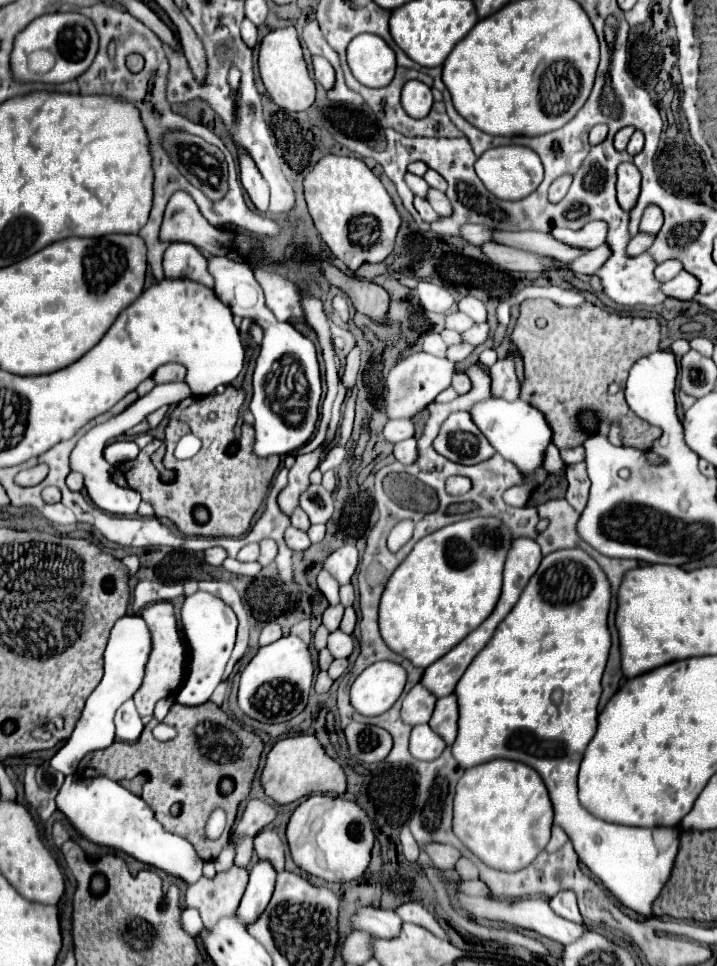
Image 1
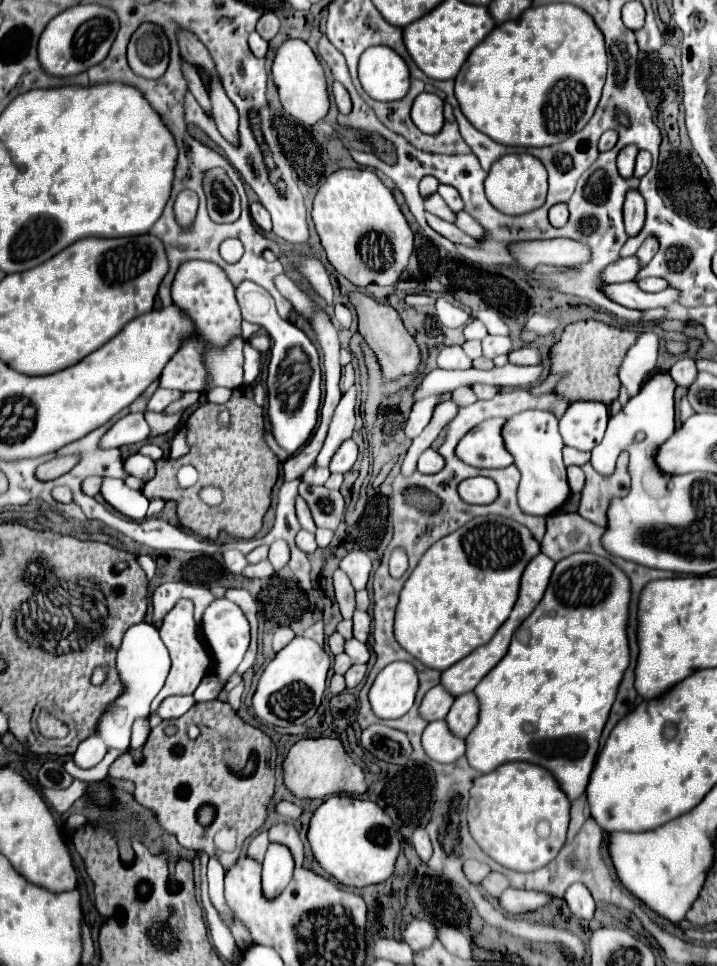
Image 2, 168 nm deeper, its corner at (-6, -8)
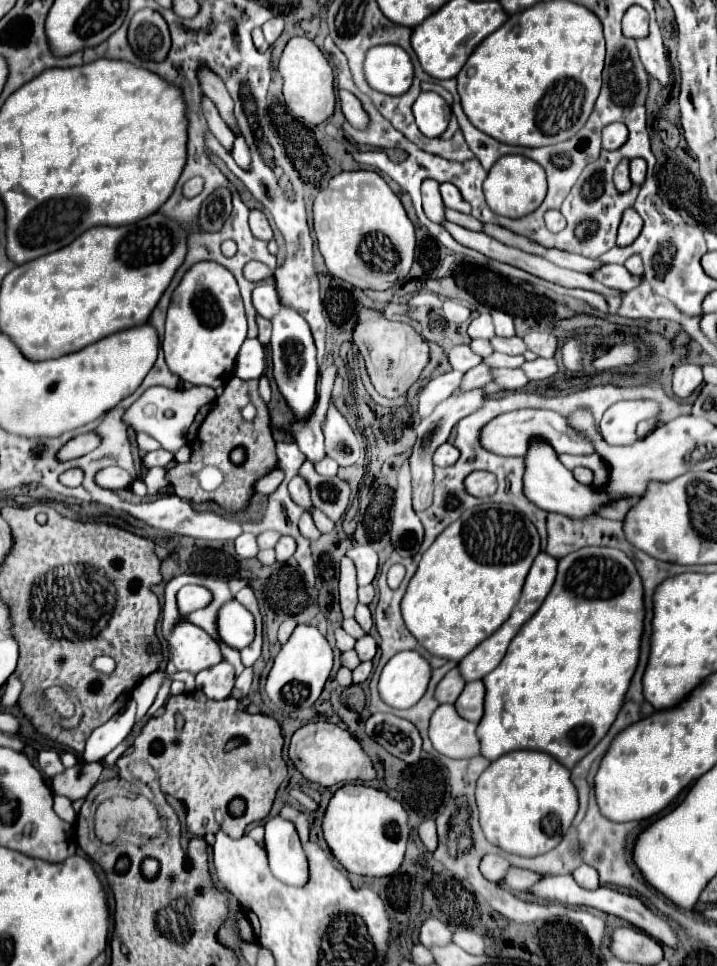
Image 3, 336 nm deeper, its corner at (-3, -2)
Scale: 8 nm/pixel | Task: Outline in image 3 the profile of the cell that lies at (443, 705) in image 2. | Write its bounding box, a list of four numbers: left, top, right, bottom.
[435,668,465,704]

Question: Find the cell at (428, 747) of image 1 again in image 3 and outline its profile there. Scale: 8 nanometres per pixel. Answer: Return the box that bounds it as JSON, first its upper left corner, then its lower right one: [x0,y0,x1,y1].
[429,704,479,758]

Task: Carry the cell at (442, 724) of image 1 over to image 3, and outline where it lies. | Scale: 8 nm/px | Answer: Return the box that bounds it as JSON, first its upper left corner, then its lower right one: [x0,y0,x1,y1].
[455,680,485,722]

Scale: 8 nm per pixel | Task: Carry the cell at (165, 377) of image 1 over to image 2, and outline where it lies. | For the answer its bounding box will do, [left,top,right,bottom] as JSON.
[160,260,242,392]

